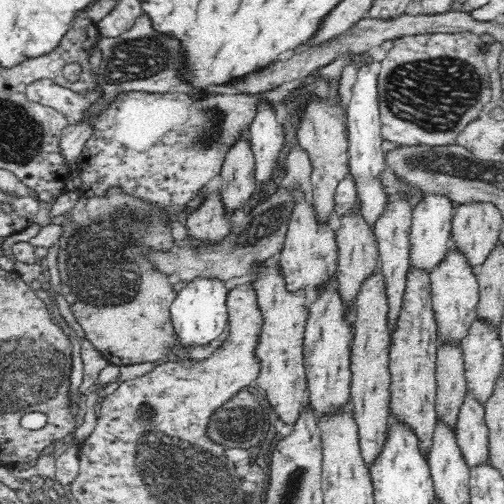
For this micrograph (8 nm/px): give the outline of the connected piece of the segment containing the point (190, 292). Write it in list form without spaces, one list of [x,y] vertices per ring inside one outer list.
[[[194,279],[177,293],[169,309],[173,331],[176,332],[176,338],[180,340],[180,346],[184,350],[196,346],[208,346],[228,328],[226,306],[228,289],[224,285],[225,283],[216,280]]]

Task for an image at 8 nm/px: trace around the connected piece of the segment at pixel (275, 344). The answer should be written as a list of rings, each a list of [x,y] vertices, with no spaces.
[[[271,268],[253,282],[257,290],[260,311],[264,315],[264,329],[257,348],[257,357],[261,362],[257,386],[258,391],[268,399],[271,408],[274,408],[278,419],[288,426],[294,426],[300,418],[302,409],[308,404],[306,375],[302,365],[302,346],[305,327],[309,320],[309,309],[306,307],[306,297],[302,291],[294,294],[286,291],[281,275],[278,268]]]

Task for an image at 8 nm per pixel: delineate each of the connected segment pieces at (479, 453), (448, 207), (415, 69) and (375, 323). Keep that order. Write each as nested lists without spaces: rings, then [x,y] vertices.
[[[467,395],[466,402],[460,409],[455,439],[468,470],[489,464],[485,408],[472,401],[470,395]]]
[[[428,195],[428,198],[422,199],[413,208],[409,232],[409,271],[422,271],[429,276],[448,258],[452,248],[451,227],[454,216],[453,206],[456,205],[444,196]]]
[[[434,33],[394,40],[377,75],[382,136],[396,144],[448,147],[491,99],[490,75],[479,35]]]
[[[380,273],[371,276],[360,296],[357,298],[358,322],[350,340],[350,416],[358,429],[358,446],[366,471],[371,474],[373,466],[378,464],[386,446],[390,413],[388,413],[389,373],[389,338],[387,328],[388,303],[385,293],[384,279]]]

